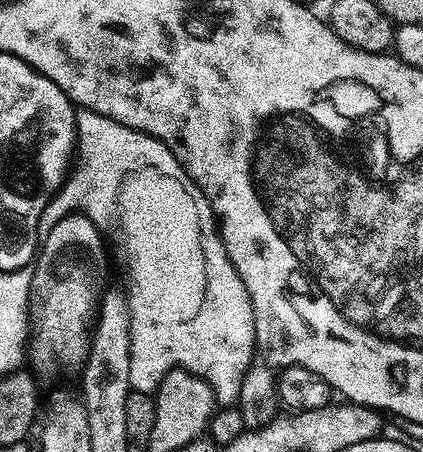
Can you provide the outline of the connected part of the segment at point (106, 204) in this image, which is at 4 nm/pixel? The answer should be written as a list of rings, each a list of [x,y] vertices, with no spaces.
[[[87,110],[77,111],[76,134],[78,137],[78,164],[80,160],[80,172],[73,171],[68,179],[65,180],[64,185],[60,187],[55,198],[48,203],[46,210],[41,214],[40,223],[45,229],[50,229],[63,216],[81,212],[83,215],[88,216],[90,222],[95,224],[97,228],[106,230],[107,239],[111,243],[113,240],[120,247],[120,256],[124,259],[124,276],[128,279],[126,295],[128,297],[128,314],[130,316],[128,330],[132,339],[130,342],[130,352],[156,352],[156,344],[184,343],[193,350],[197,344],[202,342],[198,338],[206,336],[206,340],[204,340],[206,346],[210,346],[210,344],[234,346],[234,356],[255,357],[258,349],[256,346],[256,331],[254,330],[254,310],[250,302],[250,294],[246,290],[242,278],[238,278],[238,270],[234,270],[234,266],[226,254],[226,246],[223,240],[220,239],[218,221],[212,211],[212,207],[208,205],[208,200],[202,194],[202,190],[186,174],[186,170],[180,165],[178,158],[174,158],[174,154],[158,138],[147,136],[145,132],[139,132],[130,126],[122,126],[118,122],[111,120],[109,116],[103,116],[97,112],[89,112]]]

